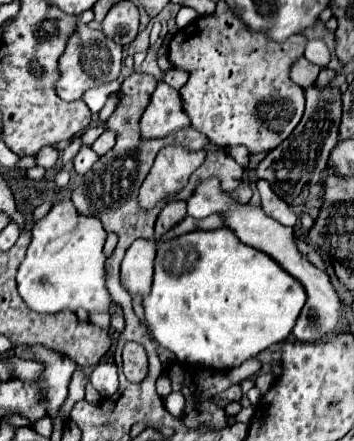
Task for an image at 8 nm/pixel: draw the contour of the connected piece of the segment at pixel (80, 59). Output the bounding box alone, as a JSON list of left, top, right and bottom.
[58,24,122,102]

